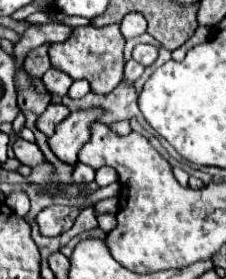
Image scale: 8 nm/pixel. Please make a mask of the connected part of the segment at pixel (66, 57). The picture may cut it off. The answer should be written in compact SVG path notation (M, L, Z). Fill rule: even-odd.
M109 24L103 28L97 26L77 26L73 28L71 36L63 42L51 42L49 44L49 58L51 64L63 72L67 72L73 80L85 78L91 82L91 90L97 94L111 92L123 76L123 46L125 38L119 30L119 24Z

